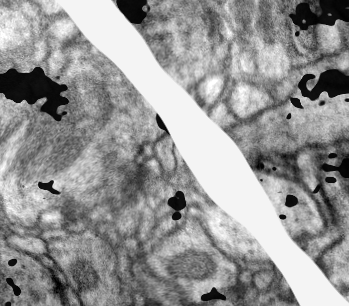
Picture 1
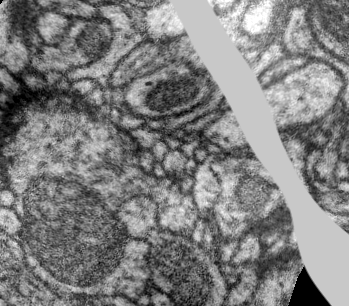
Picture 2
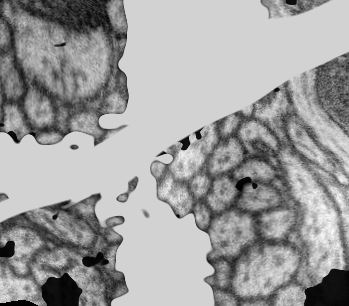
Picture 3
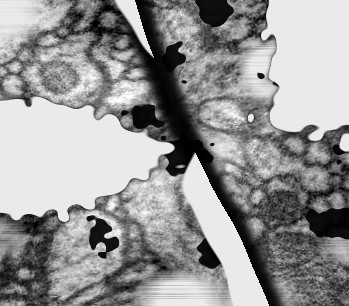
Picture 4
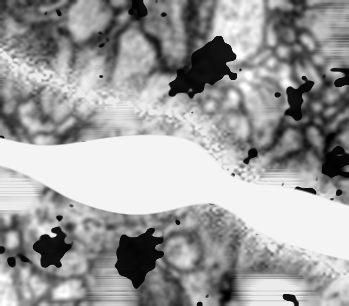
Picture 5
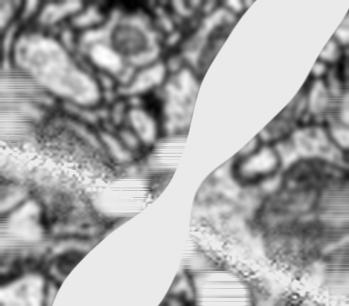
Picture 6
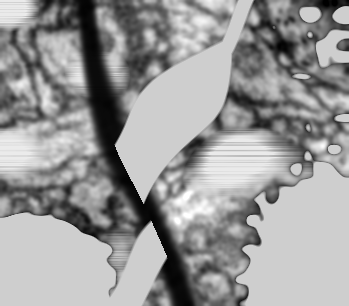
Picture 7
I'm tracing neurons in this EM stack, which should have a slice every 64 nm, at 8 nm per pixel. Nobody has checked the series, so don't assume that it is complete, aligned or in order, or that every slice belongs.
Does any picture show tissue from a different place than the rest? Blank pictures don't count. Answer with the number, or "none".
3

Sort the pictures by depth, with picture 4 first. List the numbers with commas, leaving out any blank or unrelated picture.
4, 7, 1, 5, 2, 6

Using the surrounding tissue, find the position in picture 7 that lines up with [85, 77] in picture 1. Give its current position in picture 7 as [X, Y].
[237, 262]

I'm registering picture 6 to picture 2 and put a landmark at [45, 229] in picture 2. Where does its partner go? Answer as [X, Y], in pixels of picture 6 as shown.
[316, 231]

